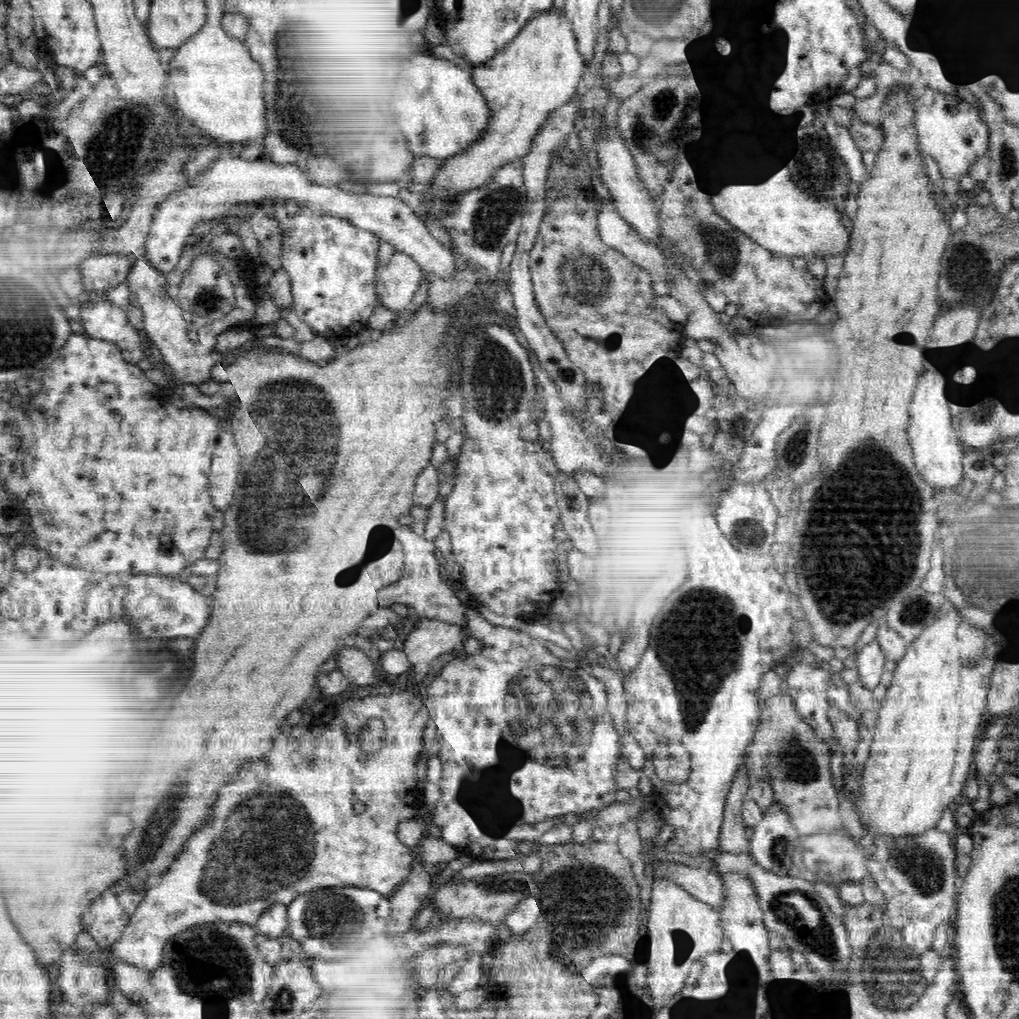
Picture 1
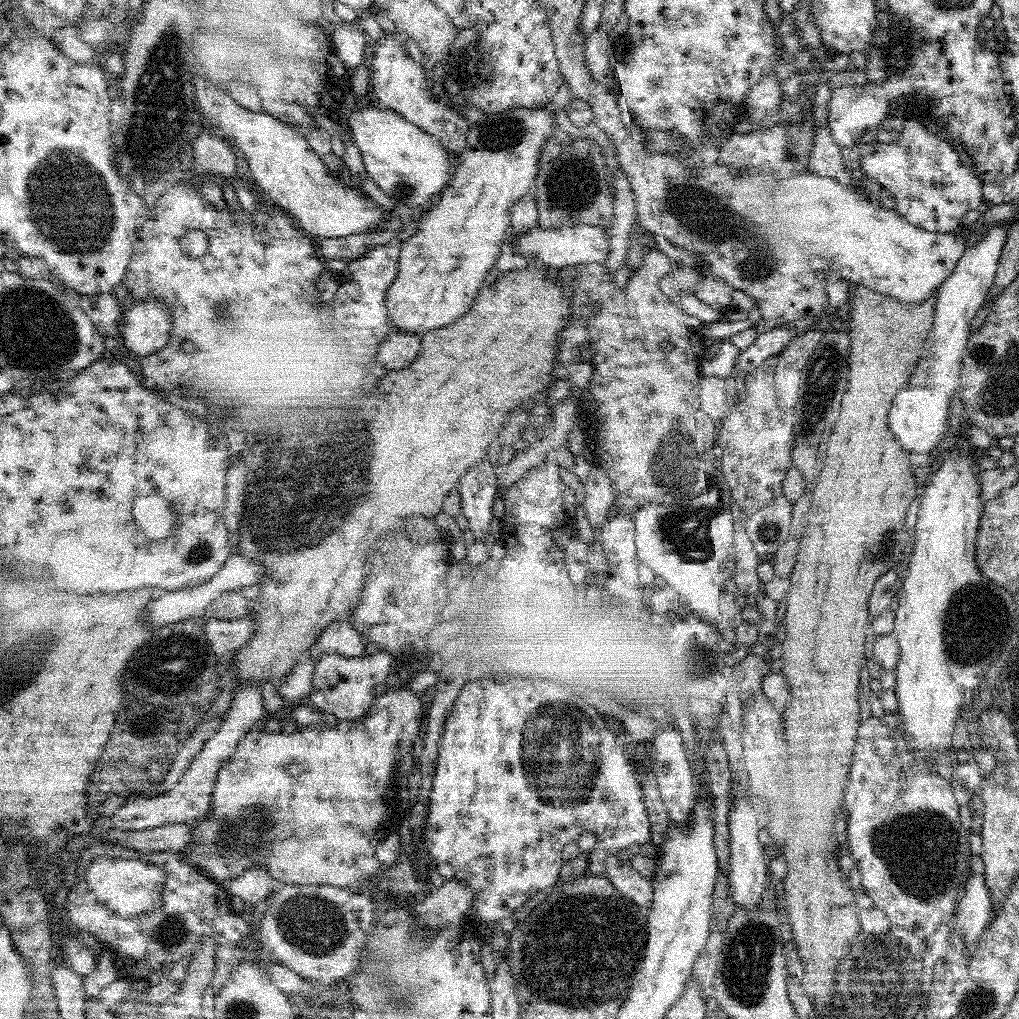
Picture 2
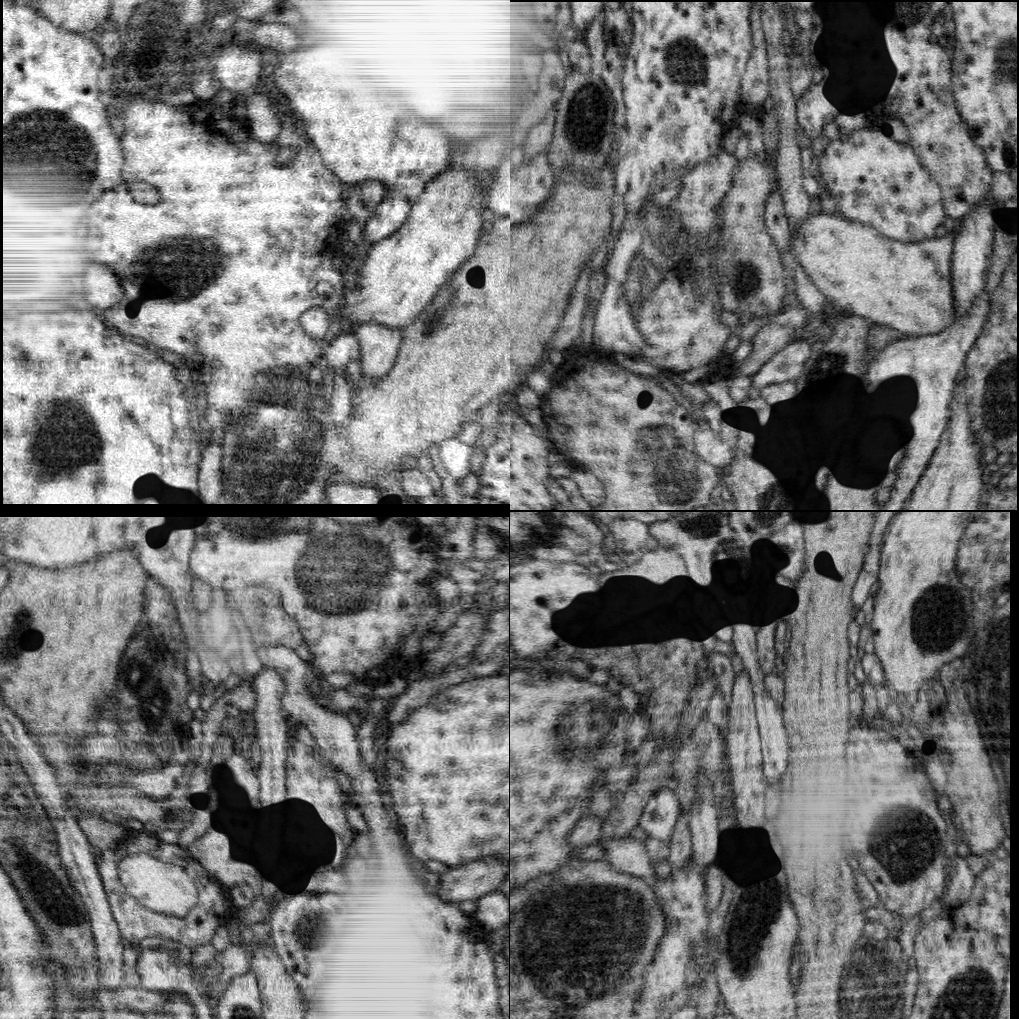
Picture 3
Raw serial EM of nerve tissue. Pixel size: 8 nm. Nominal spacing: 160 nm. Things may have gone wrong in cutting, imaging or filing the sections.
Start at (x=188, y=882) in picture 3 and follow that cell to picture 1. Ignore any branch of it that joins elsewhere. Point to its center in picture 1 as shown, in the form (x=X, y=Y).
(x=286, y=826)

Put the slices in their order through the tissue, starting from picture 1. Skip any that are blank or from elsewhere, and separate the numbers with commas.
1, 2, 3

